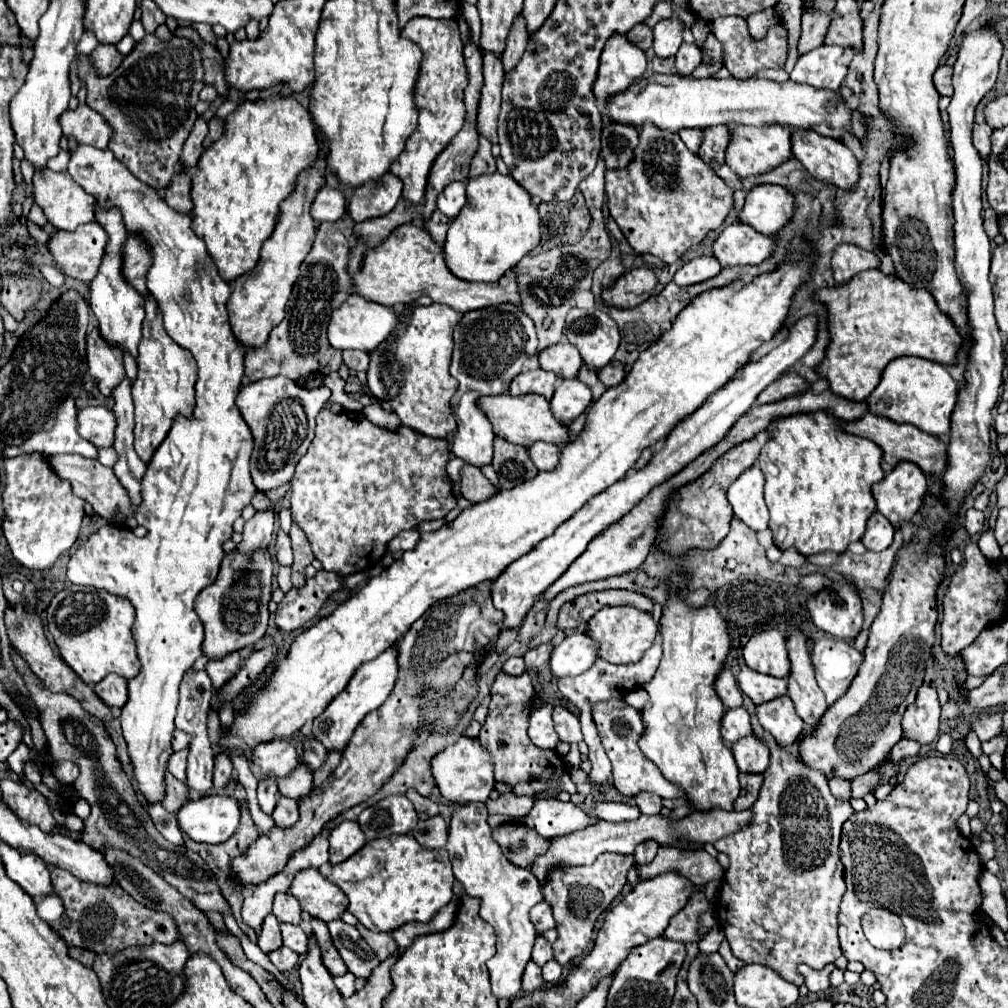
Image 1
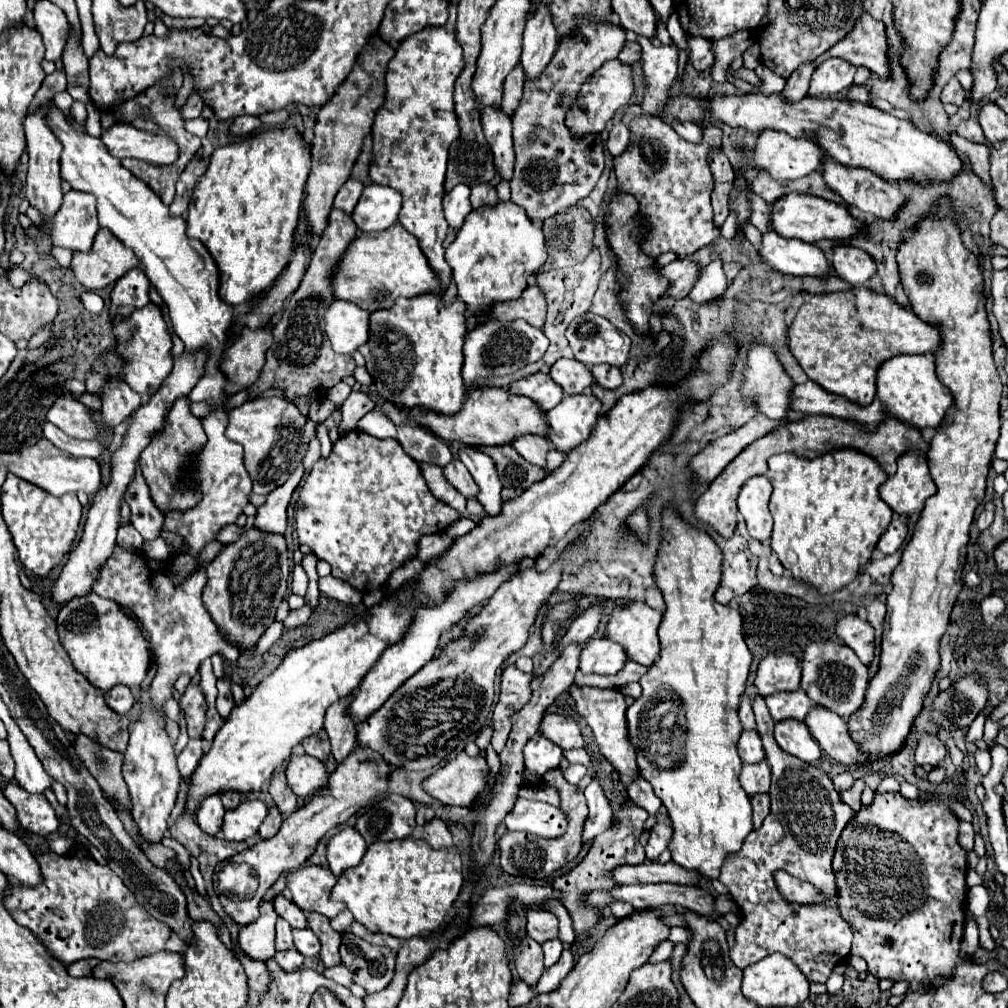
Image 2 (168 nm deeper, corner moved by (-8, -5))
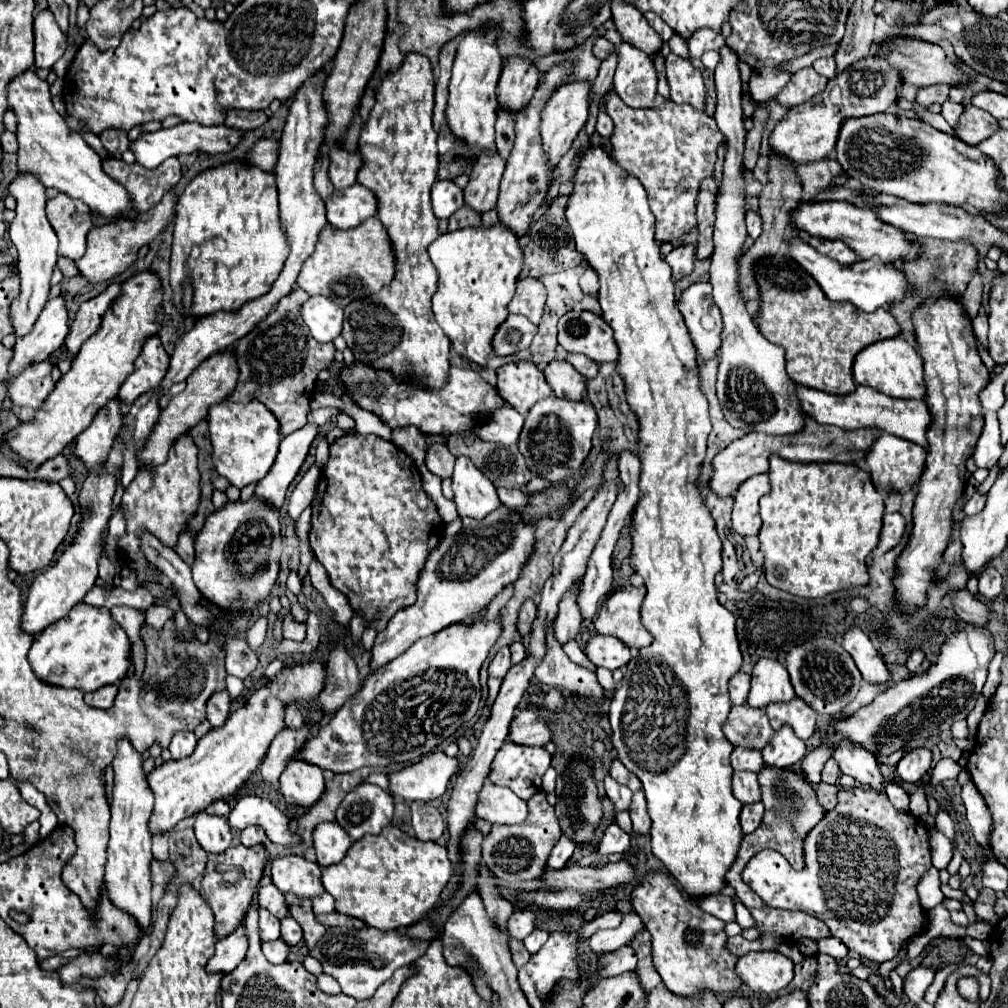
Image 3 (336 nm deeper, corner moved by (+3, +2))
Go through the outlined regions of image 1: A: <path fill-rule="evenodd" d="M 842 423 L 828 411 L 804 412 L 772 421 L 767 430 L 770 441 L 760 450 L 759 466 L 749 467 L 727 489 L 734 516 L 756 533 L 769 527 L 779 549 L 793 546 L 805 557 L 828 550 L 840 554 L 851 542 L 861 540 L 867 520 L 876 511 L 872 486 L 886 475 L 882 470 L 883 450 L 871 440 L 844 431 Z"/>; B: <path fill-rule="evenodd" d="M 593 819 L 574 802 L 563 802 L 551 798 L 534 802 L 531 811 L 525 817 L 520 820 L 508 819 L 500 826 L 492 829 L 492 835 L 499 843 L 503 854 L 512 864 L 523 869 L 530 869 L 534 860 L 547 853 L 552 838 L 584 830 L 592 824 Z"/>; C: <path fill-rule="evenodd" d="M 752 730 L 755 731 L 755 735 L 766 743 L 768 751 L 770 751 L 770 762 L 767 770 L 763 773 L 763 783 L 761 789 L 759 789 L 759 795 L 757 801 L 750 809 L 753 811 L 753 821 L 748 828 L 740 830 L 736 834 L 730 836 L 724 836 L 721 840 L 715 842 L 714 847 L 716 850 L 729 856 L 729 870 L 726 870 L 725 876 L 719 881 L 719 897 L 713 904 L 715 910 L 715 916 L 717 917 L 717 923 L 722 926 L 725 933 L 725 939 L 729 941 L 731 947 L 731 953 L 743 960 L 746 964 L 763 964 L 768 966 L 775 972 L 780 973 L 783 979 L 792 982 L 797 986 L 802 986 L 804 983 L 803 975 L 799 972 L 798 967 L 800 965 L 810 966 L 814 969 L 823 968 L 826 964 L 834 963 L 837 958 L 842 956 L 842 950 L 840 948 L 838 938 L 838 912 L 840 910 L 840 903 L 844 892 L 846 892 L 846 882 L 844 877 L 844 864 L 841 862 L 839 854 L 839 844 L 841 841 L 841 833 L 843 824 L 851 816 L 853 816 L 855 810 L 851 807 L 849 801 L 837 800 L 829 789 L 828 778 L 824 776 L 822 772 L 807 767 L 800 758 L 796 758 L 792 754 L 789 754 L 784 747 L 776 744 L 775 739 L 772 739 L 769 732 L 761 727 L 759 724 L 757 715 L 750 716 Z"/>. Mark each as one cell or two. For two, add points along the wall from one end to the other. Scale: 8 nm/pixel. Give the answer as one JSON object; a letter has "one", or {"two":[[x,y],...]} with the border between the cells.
{"A":{"two":[[760,466],[763,474],[764,504],[769,514],[768,526]]},"B":{"two":[[519,820],[533,828],[541,836],[550,840]]},"C":"one"}

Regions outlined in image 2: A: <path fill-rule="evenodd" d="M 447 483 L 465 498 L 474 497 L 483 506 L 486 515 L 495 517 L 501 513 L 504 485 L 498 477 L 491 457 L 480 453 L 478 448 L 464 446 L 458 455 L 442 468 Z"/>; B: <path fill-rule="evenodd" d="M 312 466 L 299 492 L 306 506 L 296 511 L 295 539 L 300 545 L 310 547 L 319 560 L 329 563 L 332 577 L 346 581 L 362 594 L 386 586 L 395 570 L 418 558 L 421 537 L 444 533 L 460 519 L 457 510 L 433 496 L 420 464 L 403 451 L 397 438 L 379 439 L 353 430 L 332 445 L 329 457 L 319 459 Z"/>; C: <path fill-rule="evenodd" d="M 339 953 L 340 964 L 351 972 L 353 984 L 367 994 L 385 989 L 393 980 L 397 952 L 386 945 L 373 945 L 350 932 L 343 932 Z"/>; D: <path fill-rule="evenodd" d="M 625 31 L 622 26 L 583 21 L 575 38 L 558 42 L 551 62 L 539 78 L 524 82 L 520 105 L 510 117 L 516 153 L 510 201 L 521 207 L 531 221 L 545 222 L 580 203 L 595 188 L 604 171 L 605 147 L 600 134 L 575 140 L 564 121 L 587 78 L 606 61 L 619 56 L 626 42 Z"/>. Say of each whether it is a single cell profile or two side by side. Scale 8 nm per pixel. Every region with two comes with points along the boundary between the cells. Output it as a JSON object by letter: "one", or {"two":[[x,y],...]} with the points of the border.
{"A":{"two":[[458,455],[458,459],[466,468],[477,487],[476,497]]},"B":"one","C":"one","D":"one"}

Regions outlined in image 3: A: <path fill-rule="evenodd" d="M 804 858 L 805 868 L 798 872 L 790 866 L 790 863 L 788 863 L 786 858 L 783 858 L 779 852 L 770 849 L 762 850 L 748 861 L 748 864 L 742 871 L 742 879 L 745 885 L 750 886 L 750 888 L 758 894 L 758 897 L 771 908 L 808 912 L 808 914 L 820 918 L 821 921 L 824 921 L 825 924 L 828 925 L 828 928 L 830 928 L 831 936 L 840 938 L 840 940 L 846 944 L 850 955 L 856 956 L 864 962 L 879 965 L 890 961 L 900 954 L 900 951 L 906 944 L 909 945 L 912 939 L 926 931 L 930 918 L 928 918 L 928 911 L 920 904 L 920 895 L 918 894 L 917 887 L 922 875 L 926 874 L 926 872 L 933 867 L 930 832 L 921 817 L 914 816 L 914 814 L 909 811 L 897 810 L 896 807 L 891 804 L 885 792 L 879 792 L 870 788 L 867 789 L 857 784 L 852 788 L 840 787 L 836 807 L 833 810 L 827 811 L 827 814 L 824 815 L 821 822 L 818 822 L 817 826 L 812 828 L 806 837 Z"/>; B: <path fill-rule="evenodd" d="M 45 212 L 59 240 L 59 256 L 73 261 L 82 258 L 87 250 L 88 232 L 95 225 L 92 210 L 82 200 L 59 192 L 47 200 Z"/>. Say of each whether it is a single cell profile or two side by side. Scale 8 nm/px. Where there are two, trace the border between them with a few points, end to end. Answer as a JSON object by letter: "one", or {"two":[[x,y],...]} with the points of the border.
{"A":"one","B":"one"}

